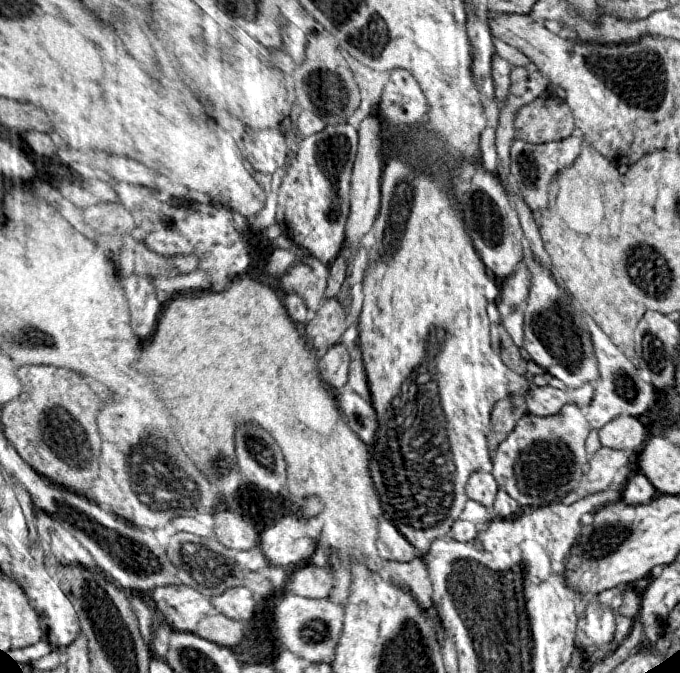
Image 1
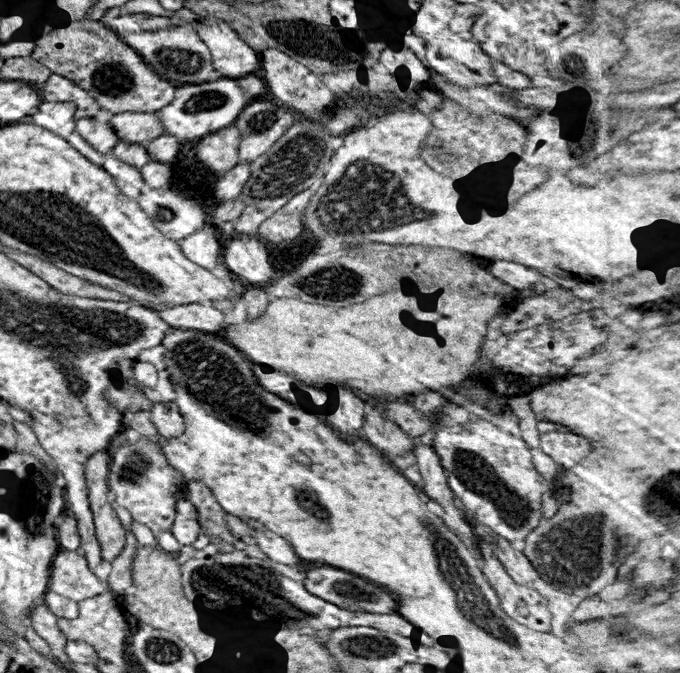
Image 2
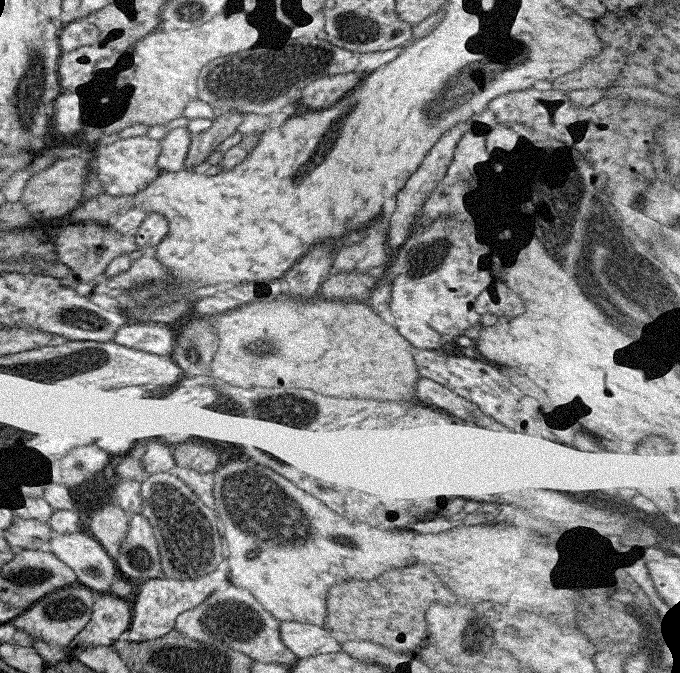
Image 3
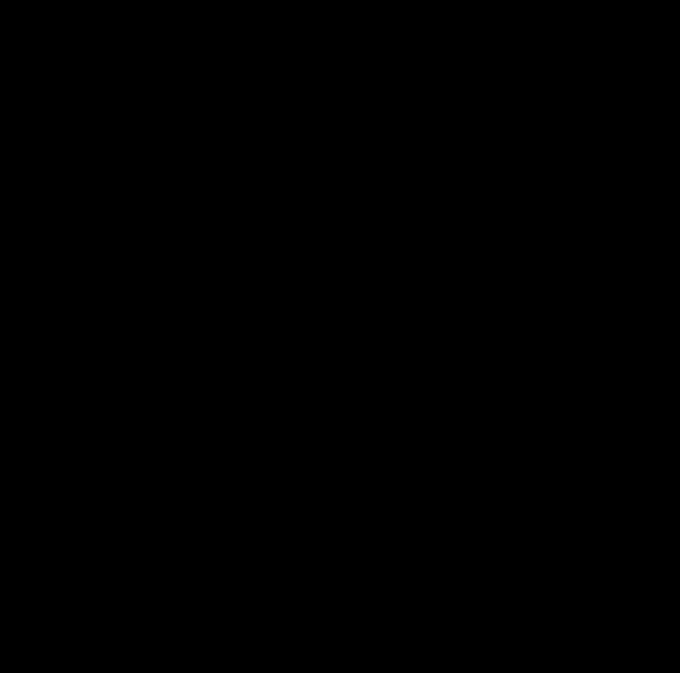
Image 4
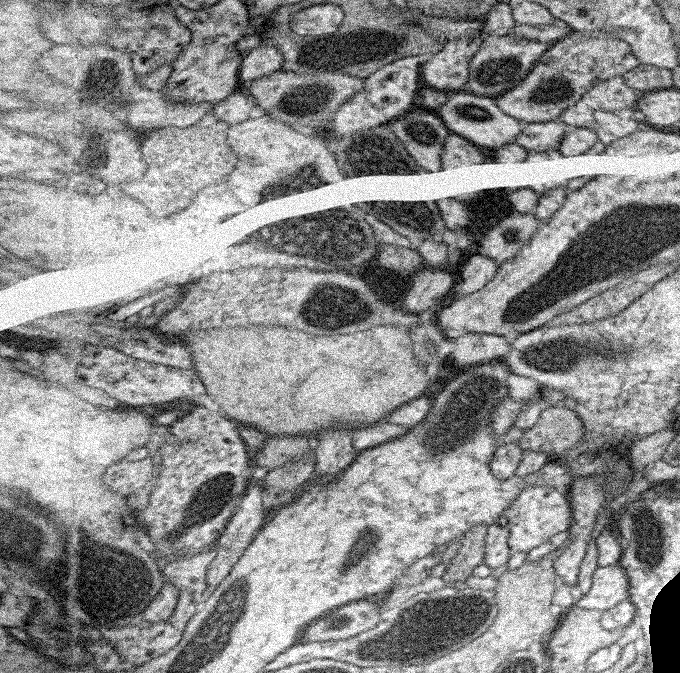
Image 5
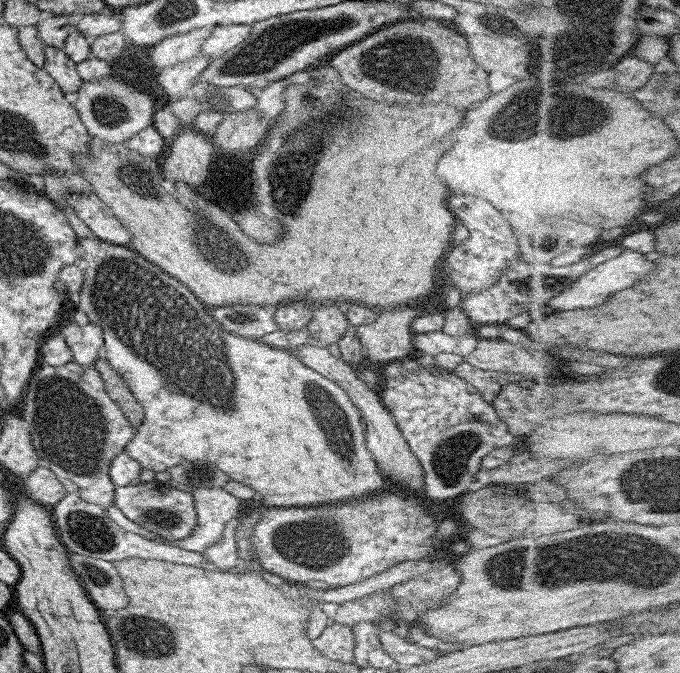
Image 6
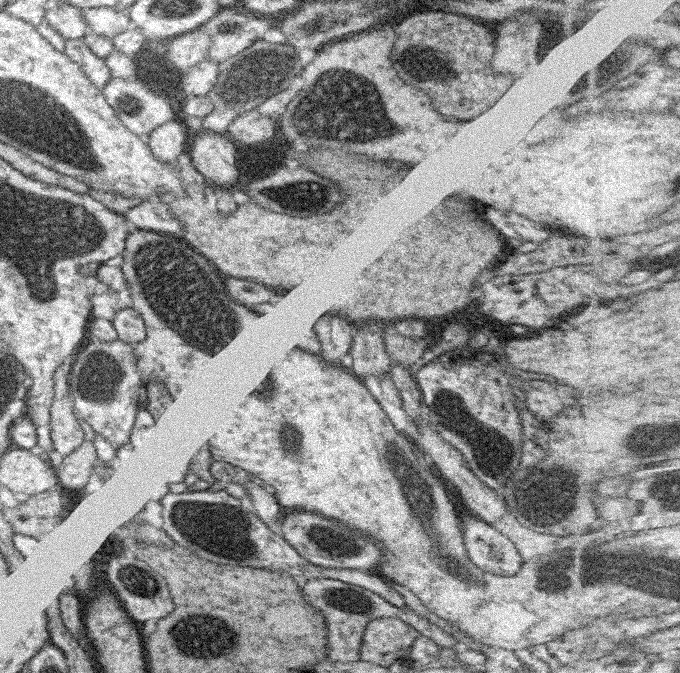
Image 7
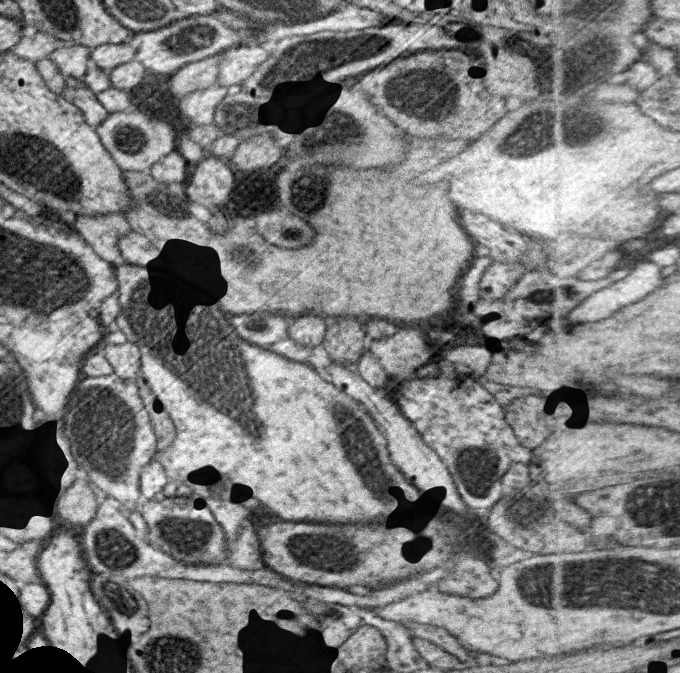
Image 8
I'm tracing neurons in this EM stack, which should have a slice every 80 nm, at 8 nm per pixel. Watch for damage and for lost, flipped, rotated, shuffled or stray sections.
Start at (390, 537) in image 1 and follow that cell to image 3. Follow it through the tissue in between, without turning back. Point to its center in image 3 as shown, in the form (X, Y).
(153, 338)

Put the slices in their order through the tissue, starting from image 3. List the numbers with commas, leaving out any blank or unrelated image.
3, 5, 2, 7, 1, 8, 6

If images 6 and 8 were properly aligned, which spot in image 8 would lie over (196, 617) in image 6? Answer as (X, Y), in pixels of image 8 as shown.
(215, 631)

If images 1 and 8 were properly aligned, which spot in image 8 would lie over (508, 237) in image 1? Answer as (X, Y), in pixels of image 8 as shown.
(286, 560)

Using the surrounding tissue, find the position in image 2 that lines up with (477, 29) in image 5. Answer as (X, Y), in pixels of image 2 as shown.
(198, 21)

